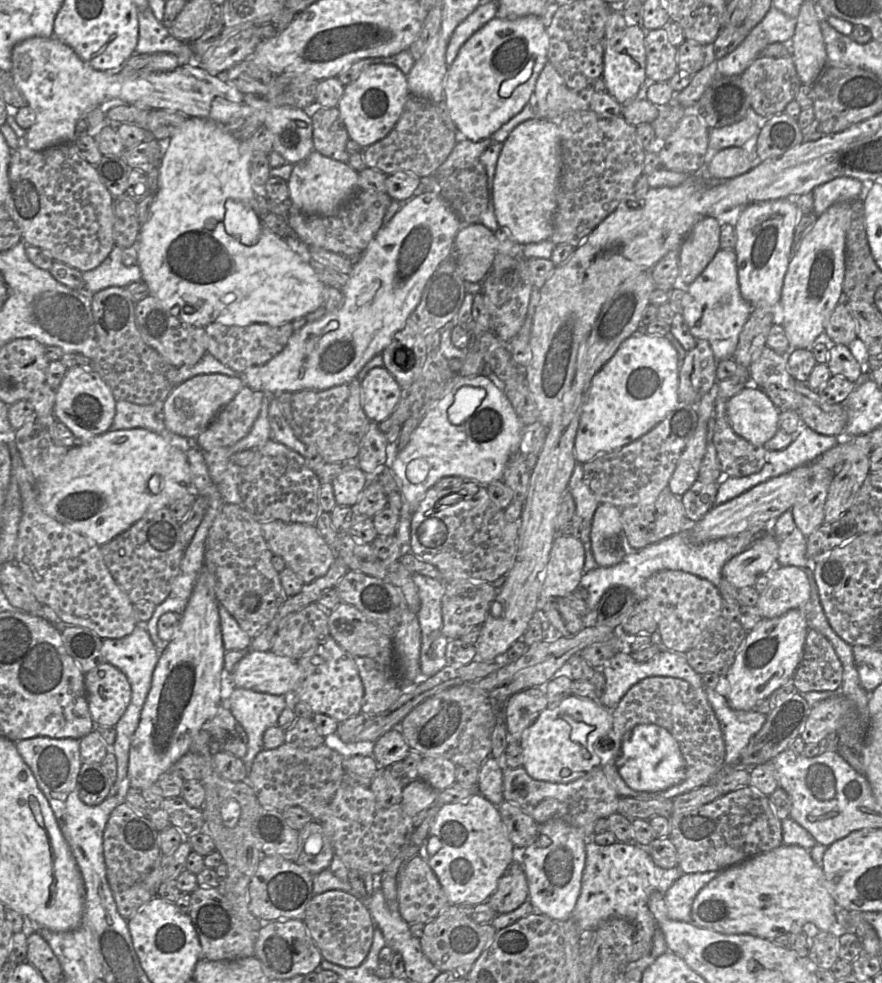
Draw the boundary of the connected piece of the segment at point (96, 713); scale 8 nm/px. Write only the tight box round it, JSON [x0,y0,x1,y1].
[85,661,131,727]

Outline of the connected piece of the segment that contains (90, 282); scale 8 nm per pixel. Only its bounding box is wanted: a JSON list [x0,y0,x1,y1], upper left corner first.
[83,246,142,295]

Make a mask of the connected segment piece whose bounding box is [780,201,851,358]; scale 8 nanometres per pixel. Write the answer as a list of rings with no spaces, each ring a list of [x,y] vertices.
[[[838,202],[820,215],[813,228],[801,240],[792,255],[784,277],[780,303],[783,307],[783,328],[790,348],[783,355],[787,358],[792,349],[811,349],[818,336],[825,332],[828,319],[836,305],[844,297],[842,285],[845,270],[845,239],[851,219],[851,202]]]

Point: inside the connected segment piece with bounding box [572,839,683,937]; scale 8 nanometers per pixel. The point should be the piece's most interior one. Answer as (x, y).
(618, 879)

